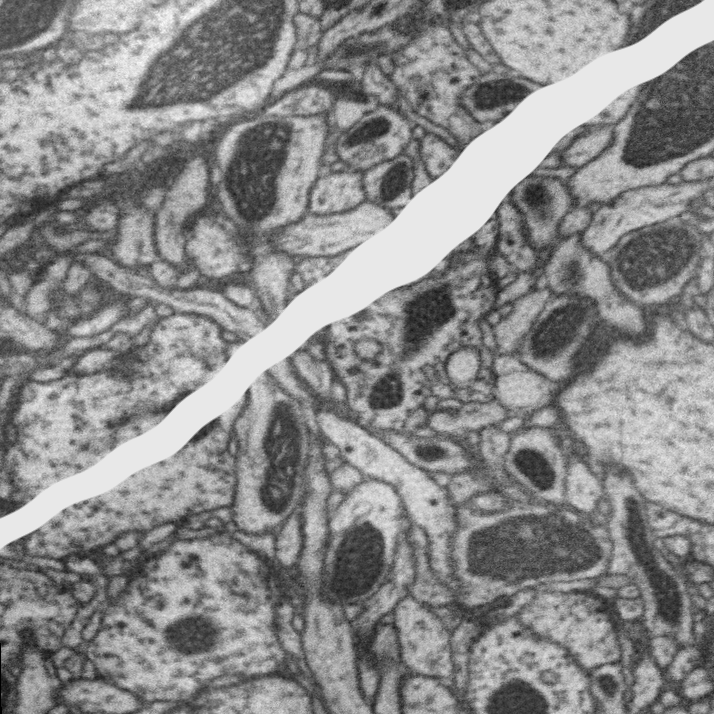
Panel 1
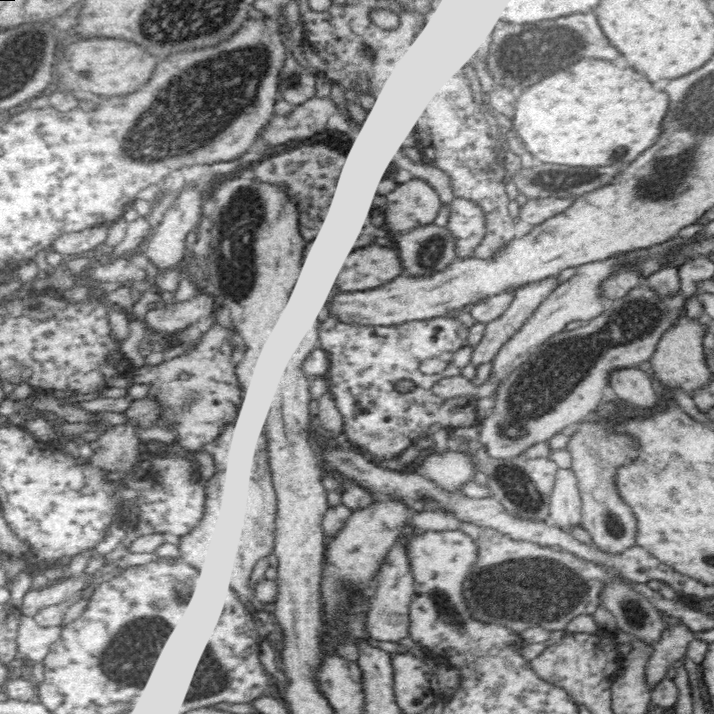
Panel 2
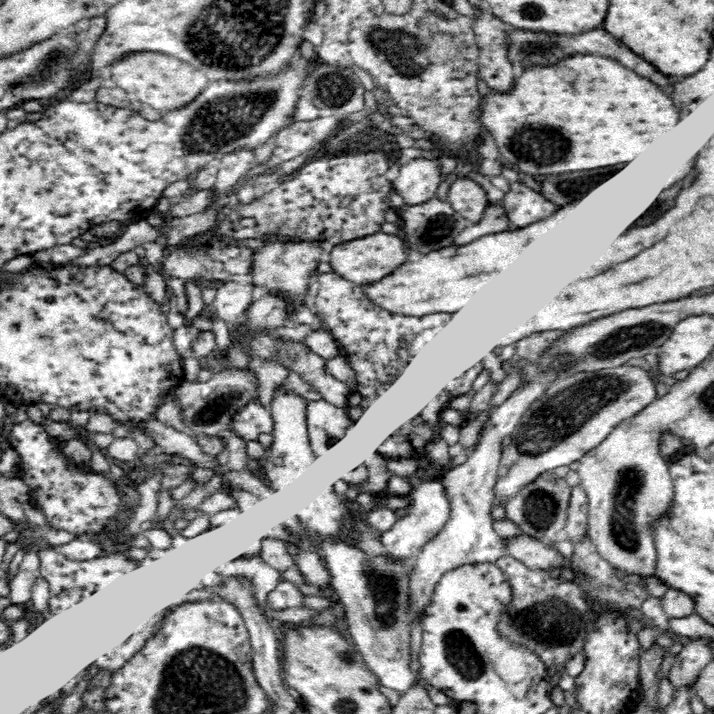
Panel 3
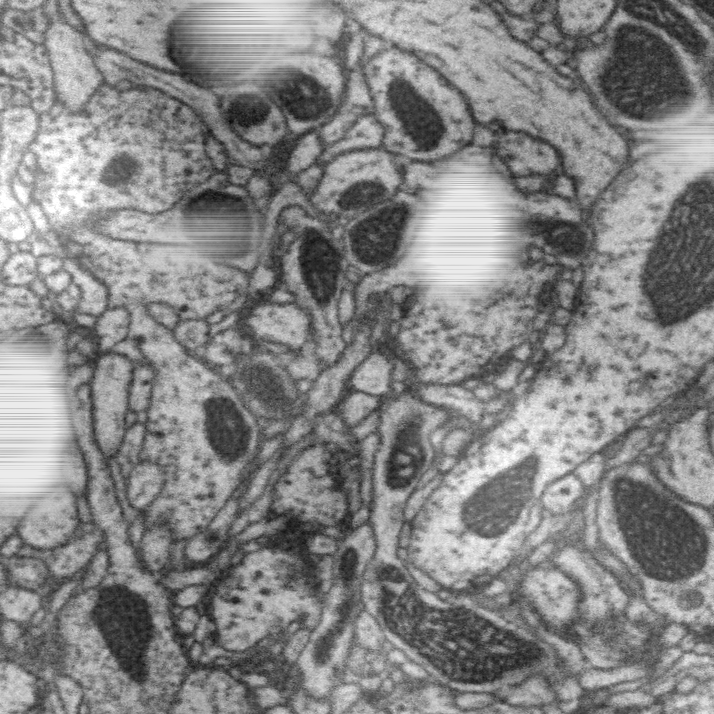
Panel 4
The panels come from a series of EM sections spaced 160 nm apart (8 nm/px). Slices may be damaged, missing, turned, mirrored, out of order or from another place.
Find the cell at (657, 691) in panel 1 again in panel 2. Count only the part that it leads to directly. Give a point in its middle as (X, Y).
(630, 695)

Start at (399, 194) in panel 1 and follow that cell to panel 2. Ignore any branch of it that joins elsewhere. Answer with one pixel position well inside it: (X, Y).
(425, 250)

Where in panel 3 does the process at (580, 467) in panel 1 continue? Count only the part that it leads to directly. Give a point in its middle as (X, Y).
(577, 524)

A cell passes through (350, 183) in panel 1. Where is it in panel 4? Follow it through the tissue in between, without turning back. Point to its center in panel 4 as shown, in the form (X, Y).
(354, 181)

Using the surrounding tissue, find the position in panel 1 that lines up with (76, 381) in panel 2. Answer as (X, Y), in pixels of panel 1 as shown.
(93, 329)

